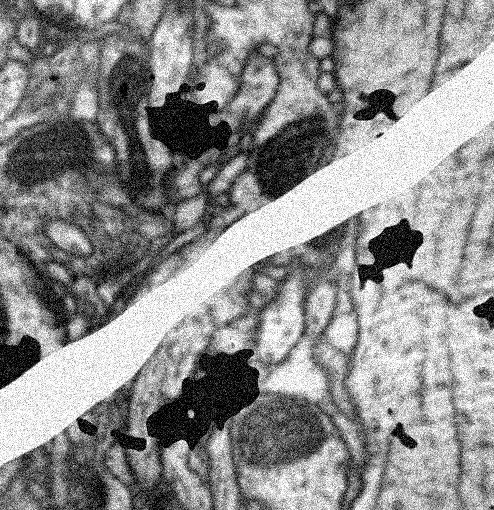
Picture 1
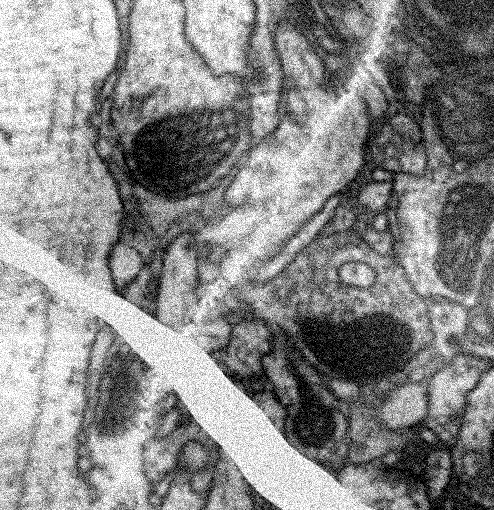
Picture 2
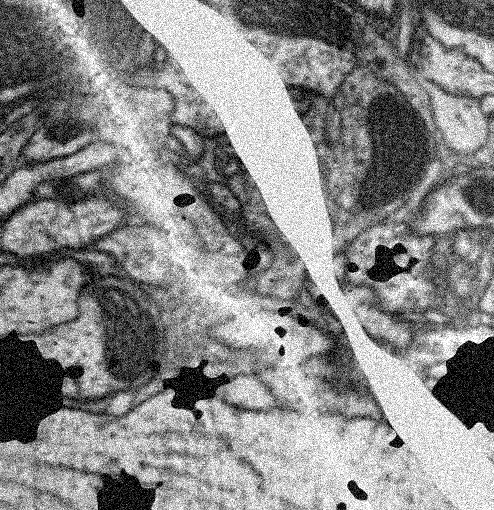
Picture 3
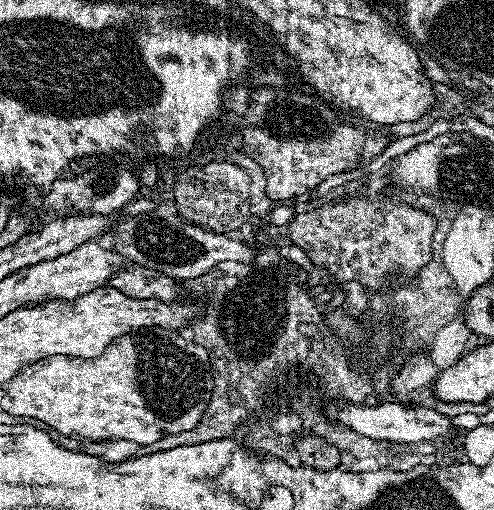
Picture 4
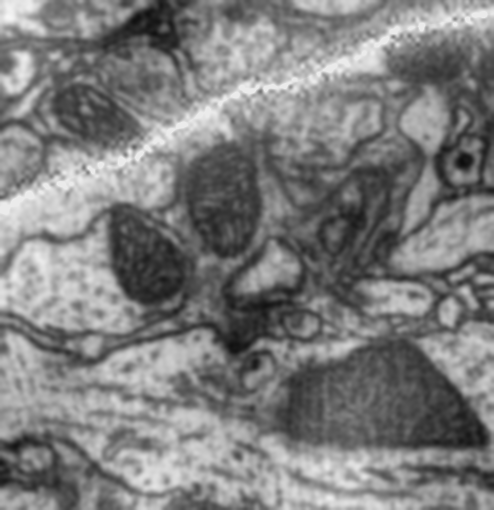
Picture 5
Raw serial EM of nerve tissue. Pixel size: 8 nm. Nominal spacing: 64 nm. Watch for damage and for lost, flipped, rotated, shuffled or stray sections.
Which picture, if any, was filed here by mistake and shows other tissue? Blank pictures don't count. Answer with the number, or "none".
none

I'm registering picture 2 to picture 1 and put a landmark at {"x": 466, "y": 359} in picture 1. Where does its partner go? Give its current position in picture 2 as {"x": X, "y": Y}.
{"x": 0, "y": 201}

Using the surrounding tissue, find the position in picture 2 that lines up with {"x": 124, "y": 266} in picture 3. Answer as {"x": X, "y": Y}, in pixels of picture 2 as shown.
{"x": 262, "y": 138}

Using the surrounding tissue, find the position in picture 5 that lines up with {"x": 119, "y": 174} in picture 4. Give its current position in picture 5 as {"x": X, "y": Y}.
{"x": 25, "y": 48}

